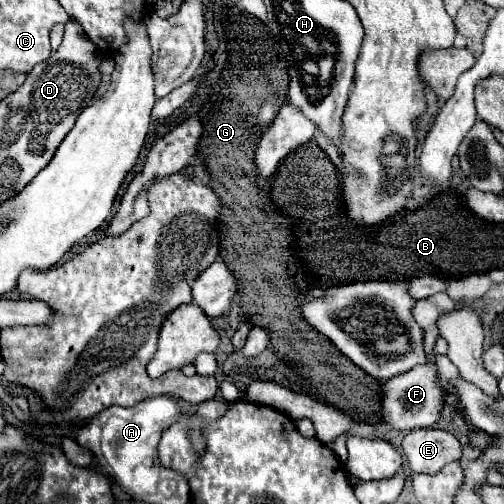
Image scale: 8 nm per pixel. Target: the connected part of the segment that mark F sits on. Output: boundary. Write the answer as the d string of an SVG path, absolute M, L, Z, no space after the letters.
M430 363L414 367L404 375L396 375L382 383L382 419L390 423L394 429L414 431L418 427L432 427L434 421L440 419L444 407L444 391L436 375L436 367Z

